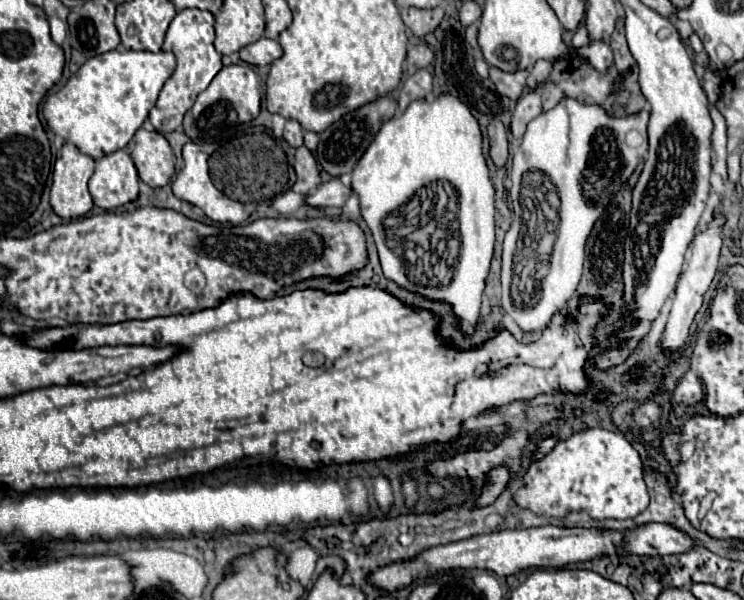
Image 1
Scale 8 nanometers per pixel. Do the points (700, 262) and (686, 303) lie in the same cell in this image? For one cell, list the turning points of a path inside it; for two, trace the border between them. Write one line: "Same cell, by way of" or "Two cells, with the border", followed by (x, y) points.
Same cell, by way of (684, 281)

